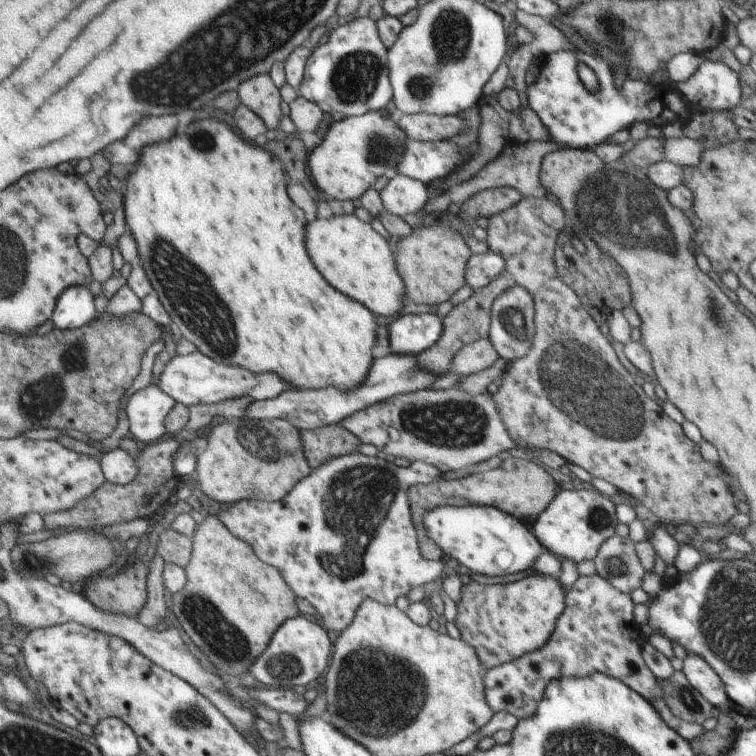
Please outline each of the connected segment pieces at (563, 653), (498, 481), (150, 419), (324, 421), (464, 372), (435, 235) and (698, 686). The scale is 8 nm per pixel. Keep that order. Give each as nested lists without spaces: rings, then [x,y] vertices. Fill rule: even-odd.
[[[597,573],[592,576],[579,576],[578,580],[572,588],[568,589],[565,594],[565,610],[558,620],[556,620],[556,628],[550,636],[547,644],[536,652],[524,654],[518,660],[506,662],[499,666],[484,671],[482,682],[484,682],[484,696],[488,706],[492,710],[510,710],[510,706],[514,706],[514,694],[508,696],[508,692],[518,692],[518,714],[516,717],[527,718],[532,716],[537,710],[537,705],[544,696],[546,686],[552,680],[560,680],[560,678],[586,678],[594,672],[606,674],[610,678],[616,678],[620,682],[624,682],[626,686],[630,686],[632,690],[638,692],[640,696],[652,702],[654,698],[662,698],[662,686],[660,680],[652,674],[652,670],[648,668],[648,664],[642,658],[643,640],[640,627],[633,622],[635,605],[631,600],[631,596],[622,593],[620,590],[611,586],[604,578]]]
[[[511,457],[503,460],[502,464],[494,470],[476,472],[466,478],[457,480],[442,480],[432,484],[416,484],[408,489],[409,508],[411,509],[414,528],[417,532],[419,550],[425,560],[435,563],[445,560],[444,550],[428,538],[424,530],[424,514],[438,508],[438,506],[468,506],[488,505],[498,508],[516,520],[522,518],[538,517],[558,492],[558,484],[554,478],[538,464],[524,459],[524,457]]]
[[[157,383],[138,390],[126,404],[130,421],[129,435],[141,446],[167,437],[164,424],[175,404],[176,400],[168,396]]]
[[[390,352],[384,358],[374,359],[366,380],[358,388],[352,388],[352,392],[338,390],[338,388],[322,388],[322,390],[291,388],[284,390],[276,398],[250,402],[246,408],[246,416],[248,419],[286,420],[298,430],[316,429],[333,423],[340,424],[343,419],[352,416],[357,411],[381,403],[392,396],[430,388],[437,378],[440,376],[424,372],[418,366],[416,356]]]
[[[486,338],[464,346],[455,354],[451,368],[456,374],[466,377],[490,368],[497,360],[499,360],[498,352],[494,350],[492,342]]]
[[[429,221],[414,228],[412,234],[400,238],[395,249],[395,260],[398,273],[404,280],[404,296],[414,304],[440,305],[448,301],[451,296],[466,284],[466,266],[473,253],[468,248],[460,232],[444,227],[442,224],[432,224]]]
[[[687,654],[684,658],[683,674],[688,683],[709,704],[719,708],[724,705],[728,696],[720,676],[714,672],[714,668],[698,654]]]

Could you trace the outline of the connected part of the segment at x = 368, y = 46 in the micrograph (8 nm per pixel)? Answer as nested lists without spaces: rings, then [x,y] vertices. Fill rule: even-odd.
[[[369,17],[356,18],[333,30],[324,44],[312,49],[297,92],[316,102],[324,113],[340,112],[345,117],[386,108],[394,94],[388,77],[388,50],[380,41],[376,21]]]

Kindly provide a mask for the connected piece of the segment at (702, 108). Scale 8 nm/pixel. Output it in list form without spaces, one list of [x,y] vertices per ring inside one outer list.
[[[707,59],[700,64],[700,68],[686,82],[680,82],[676,86],[690,106],[696,105],[699,112],[706,112],[707,114],[731,112],[744,98],[737,73],[722,62],[711,62]]]

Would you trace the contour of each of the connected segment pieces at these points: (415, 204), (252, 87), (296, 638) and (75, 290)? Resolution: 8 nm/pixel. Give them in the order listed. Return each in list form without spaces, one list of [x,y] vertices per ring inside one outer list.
[[[402,174],[391,175],[379,194],[383,209],[398,217],[422,210],[429,199],[426,185]]]
[[[269,74],[254,76],[242,82],[237,91],[242,103],[266,124],[268,130],[279,126],[282,116],[280,104],[283,100]]]
[[[303,616],[288,618],[274,633],[268,648],[252,664],[249,674],[260,684],[274,689],[292,689],[294,686],[306,686],[323,677],[324,669],[329,666],[332,641],[329,632],[312,619]]]
[[[76,284],[68,288],[52,316],[54,328],[73,330],[89,324],[98,316],[94,307],[95,299],[88,284]]]

